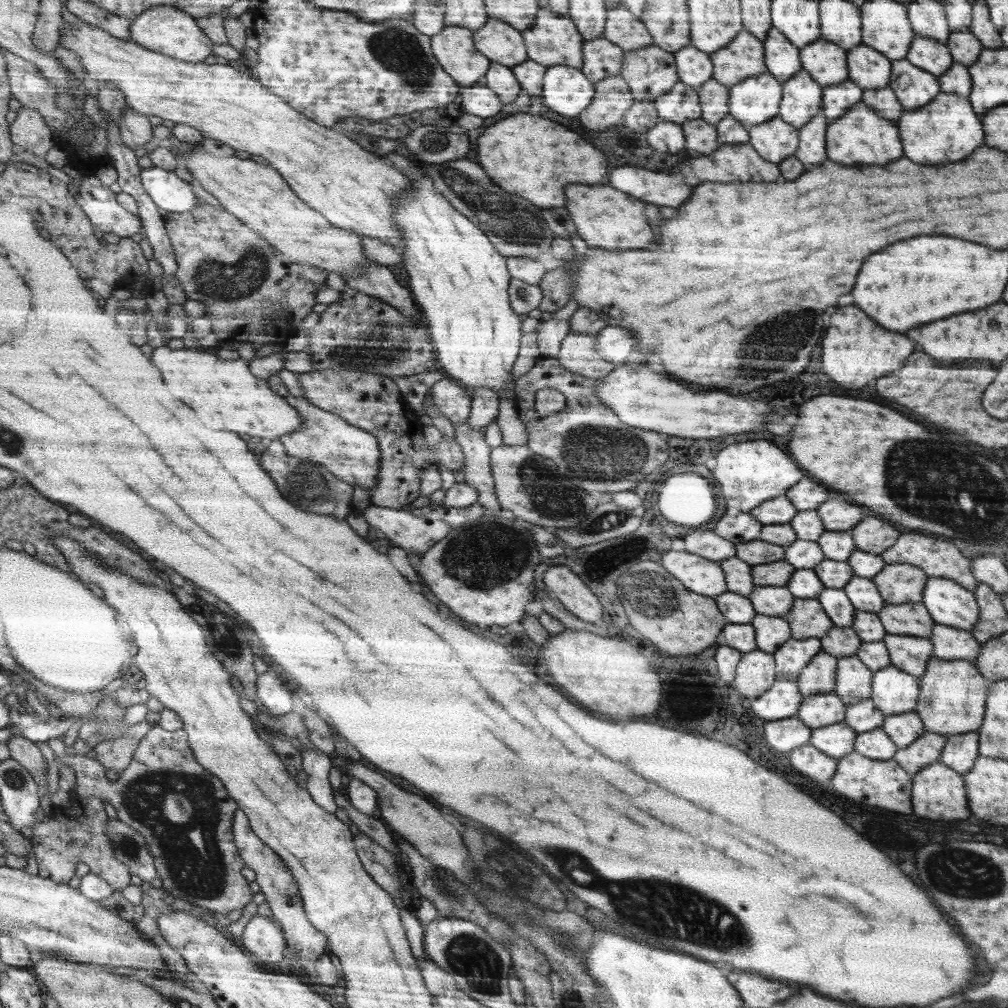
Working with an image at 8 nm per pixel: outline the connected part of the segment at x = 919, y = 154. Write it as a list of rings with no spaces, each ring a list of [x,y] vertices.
[[[941,92],[933,102],[922,108],[926,110],[906,112],[898,122],[898,126],[902,126],[902,142],[906,142],[906,158],[910,158],[912,162],[924,166],[960,162],[984,144],[984,130],[980,126],[976,112],[972,112],[968,98]]]

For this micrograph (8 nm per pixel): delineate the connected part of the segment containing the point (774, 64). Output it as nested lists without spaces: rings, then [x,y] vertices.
[[[772,28],[764,40],[765,62],[768,72],[781,83],[788,81],[802,70],[800,48],[782,32]]]

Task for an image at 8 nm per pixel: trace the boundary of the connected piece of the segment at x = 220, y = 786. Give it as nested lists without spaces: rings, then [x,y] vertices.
[[[157,724],[138,746],[132,765],[114,782],[108,780],[107,768],[96,759],[88,755],[68,756],[66,744],[58,737],[51,738],[49,745],[60,758],[62,765],[76,770],[78,786],[74,791],[77,795],[82,798],[100,796],[109,801],[116,808],[119,819],[140,830],[144,834],[143,838],[148,838],[164,887],[176,898],[185,900],[188,908],[200,906],[216,914],[227,915],[234,910],[242,910],[252,900],[254,894],[248,888],[248,880],[244,880],[240,874],[240,870],[244,868],[244,859],[234,842],[234,813],[240,807],[235,798],[232,798],[222,778],[218,778],[212,770],[198,763],[190,745],[188,731],[168,731]]]

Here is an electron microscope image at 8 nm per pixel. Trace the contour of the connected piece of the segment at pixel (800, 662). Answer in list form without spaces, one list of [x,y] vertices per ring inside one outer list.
[[[790,638],[774,652],[775,674],[778,678],[797,681],[798,675],[814,655],[822,651],[819,638],[796,640]]]

